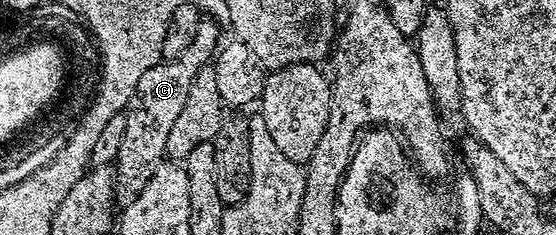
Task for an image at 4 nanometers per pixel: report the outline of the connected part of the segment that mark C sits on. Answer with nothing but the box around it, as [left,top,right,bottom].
[115,18,222,205]

